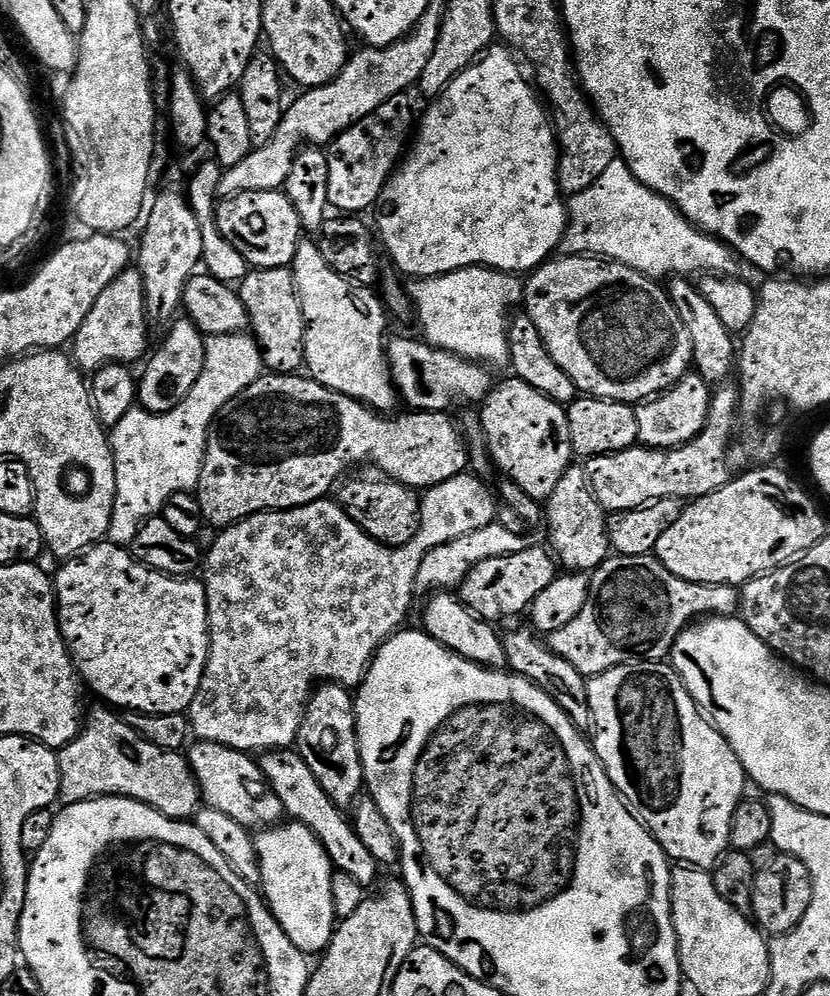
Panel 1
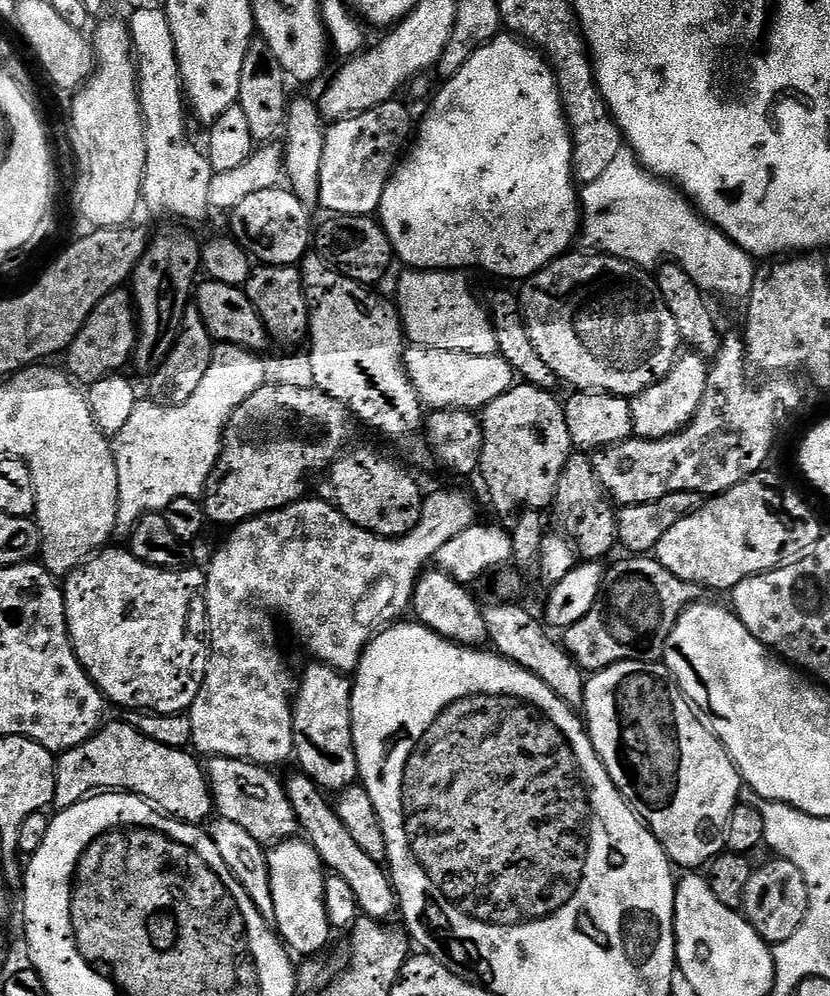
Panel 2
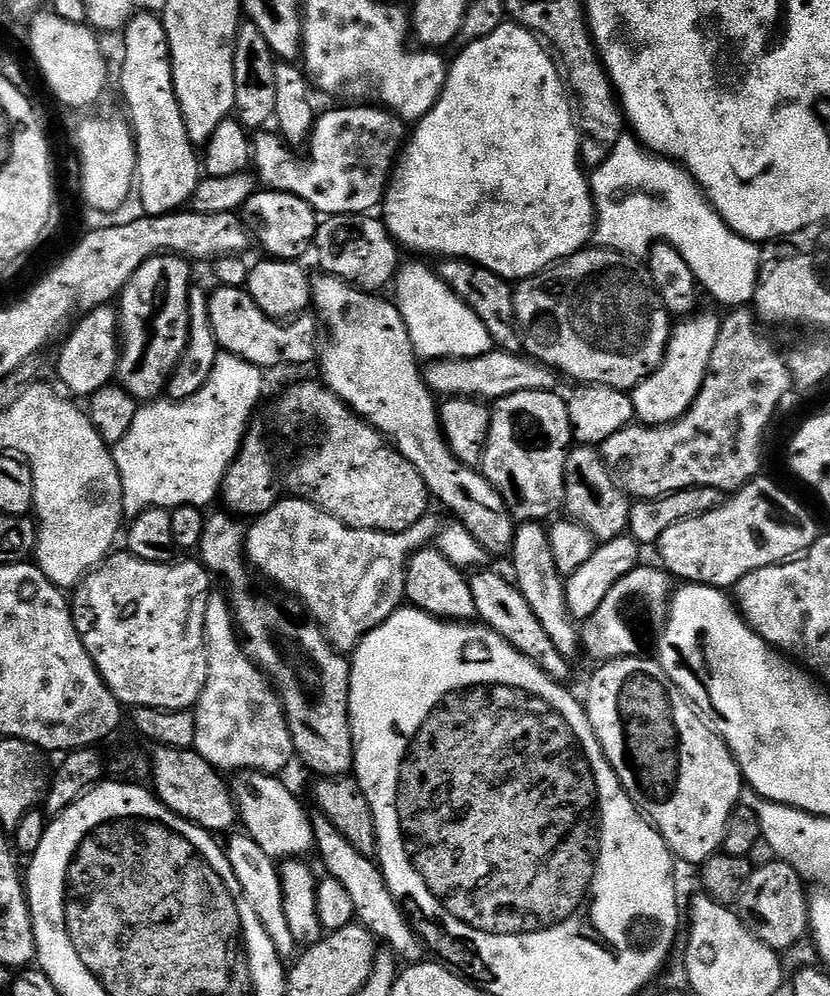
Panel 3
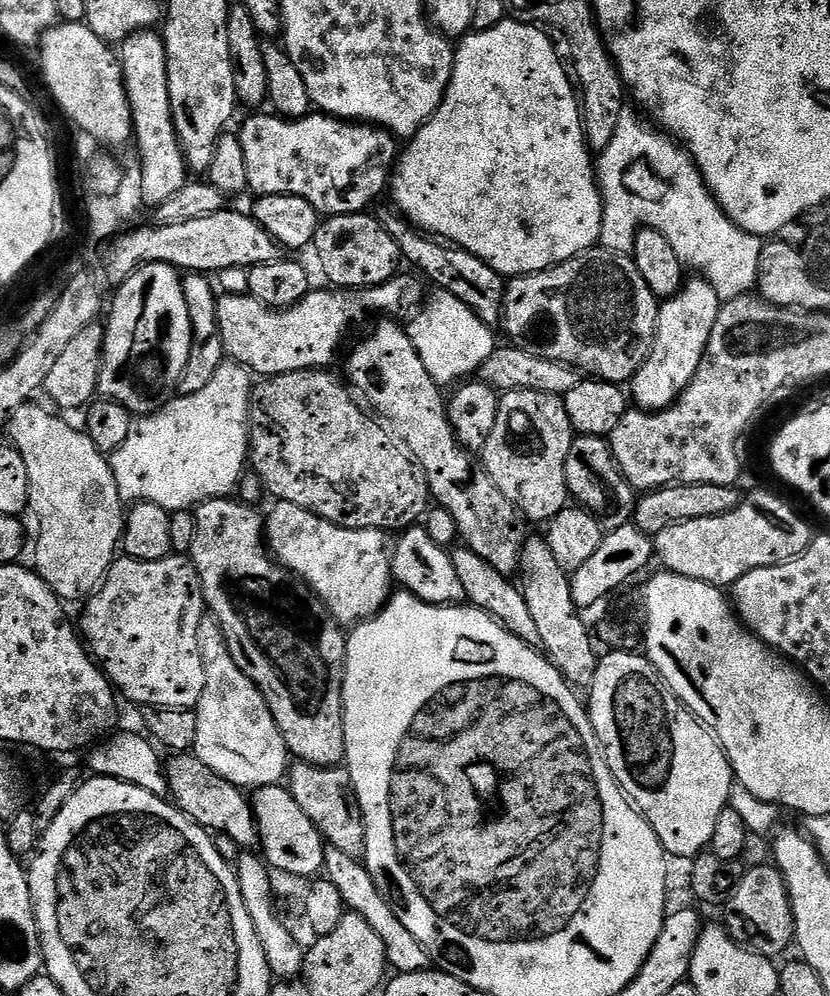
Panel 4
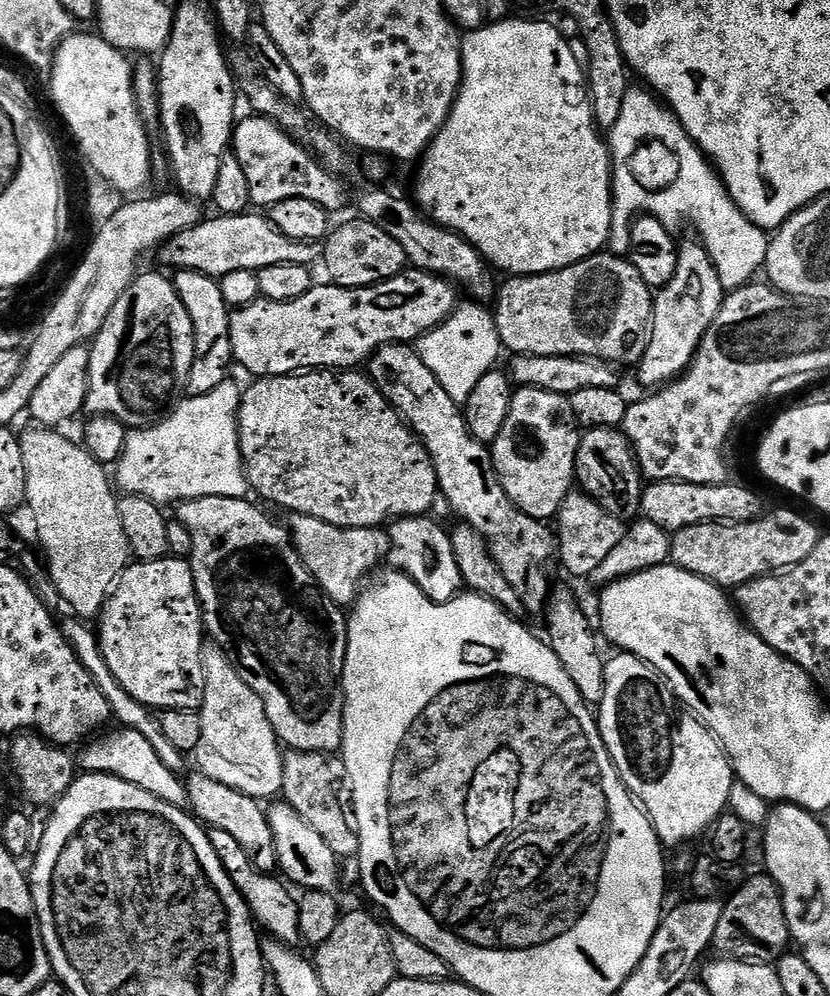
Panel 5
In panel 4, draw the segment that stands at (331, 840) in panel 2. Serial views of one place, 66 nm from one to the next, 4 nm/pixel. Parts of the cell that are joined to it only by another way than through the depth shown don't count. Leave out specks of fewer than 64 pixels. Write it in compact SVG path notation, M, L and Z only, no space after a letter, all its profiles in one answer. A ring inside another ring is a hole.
M331 846L325 847L324 854L326 878L337 887L338 894L342 894L345 909L366 918L366 922L370 922L374 934L378 934L378 938L382 938L382 946L386 946L386 958L389 965L393 969L396 968L397 973L429 971L433 967L434 957L421 946L418 938L414 938L414 934L410 934L410 930L406 930L406 926L402 926L396 910L388 905L384 895L378 890L378 886L374 886L374 878L370 878L368 869L364 867L363 863L342 854L342 850Z

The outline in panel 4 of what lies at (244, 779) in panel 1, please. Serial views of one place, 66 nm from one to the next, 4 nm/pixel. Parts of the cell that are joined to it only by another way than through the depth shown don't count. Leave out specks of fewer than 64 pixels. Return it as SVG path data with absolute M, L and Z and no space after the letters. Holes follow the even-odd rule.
M271 784L265 788L255 789L250 796L252 802L252 812L256 815L256 828L260 831L259 845L264 848L262 851L265 863L275 871L282 871L294 876L308 876L307 878L317 877L324 869L326 841L320 835L320 831L302 814L302 809L298 807L298 802L294 802L291 792L287 787L280 784Z

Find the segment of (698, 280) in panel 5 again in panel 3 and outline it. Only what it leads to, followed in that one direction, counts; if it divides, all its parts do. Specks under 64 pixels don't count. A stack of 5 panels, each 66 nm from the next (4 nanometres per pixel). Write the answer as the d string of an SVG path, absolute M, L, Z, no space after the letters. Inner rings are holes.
M700 310L681 319L673 327L664 361L658 366L658 370L654 370L654 374L650 374L639 386L631 389L635 419L639 423L645 426L669 424L692 409L693 402L702 390L704 379L708 377L710 358L714 354L714 346L720 333L720 321L719 315Z

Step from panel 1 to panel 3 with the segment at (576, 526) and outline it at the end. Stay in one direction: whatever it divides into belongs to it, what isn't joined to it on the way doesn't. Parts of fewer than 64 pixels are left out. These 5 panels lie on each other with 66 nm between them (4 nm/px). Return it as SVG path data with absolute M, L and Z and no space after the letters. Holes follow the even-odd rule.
M576 446L569 451L564 471L563 511L577 524L590 530L596 541L613 540L625 535L632 506L628 493L616 485L616 479L610 474L599 447Z

